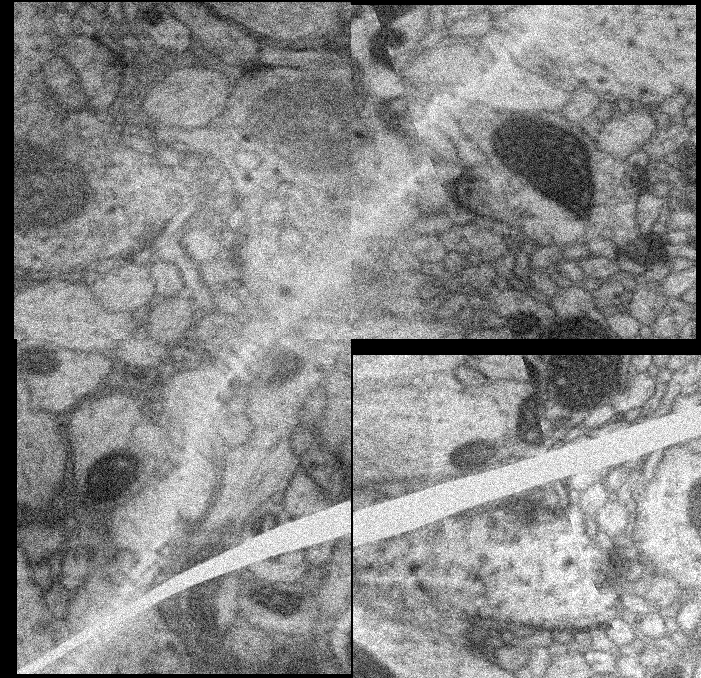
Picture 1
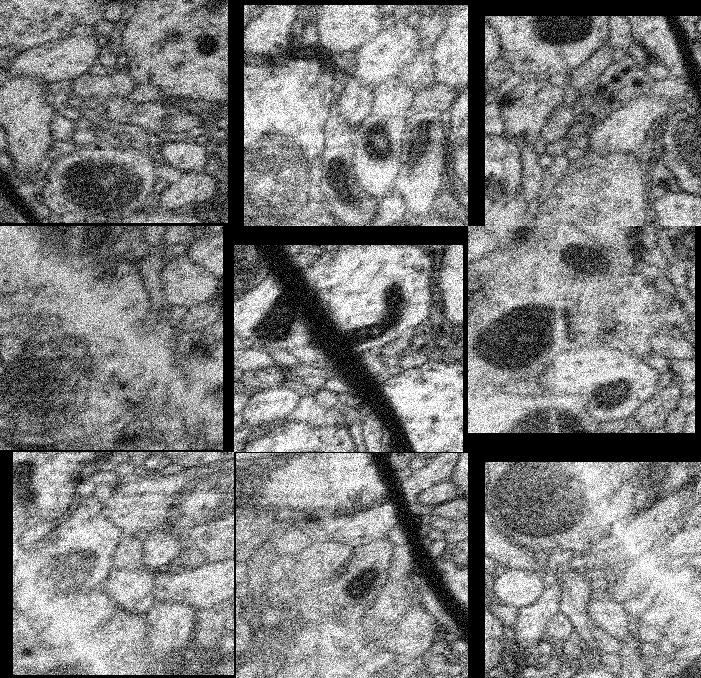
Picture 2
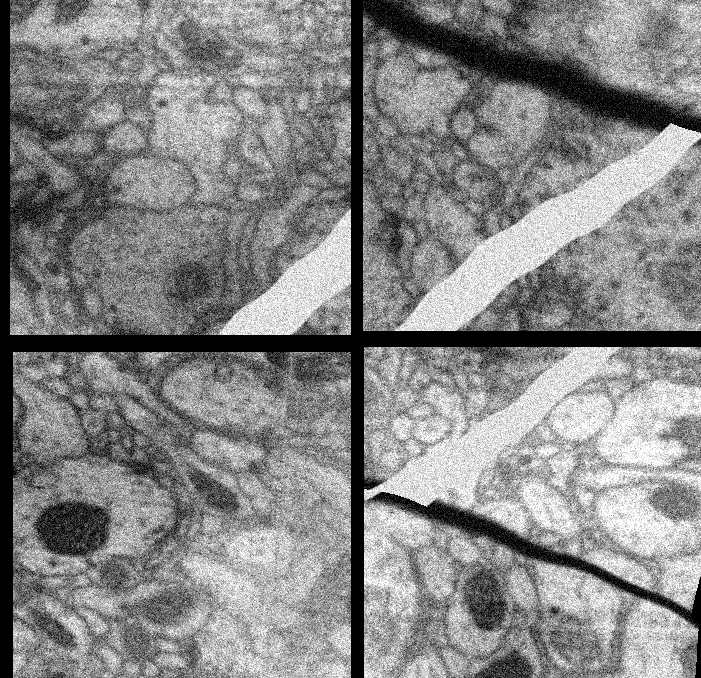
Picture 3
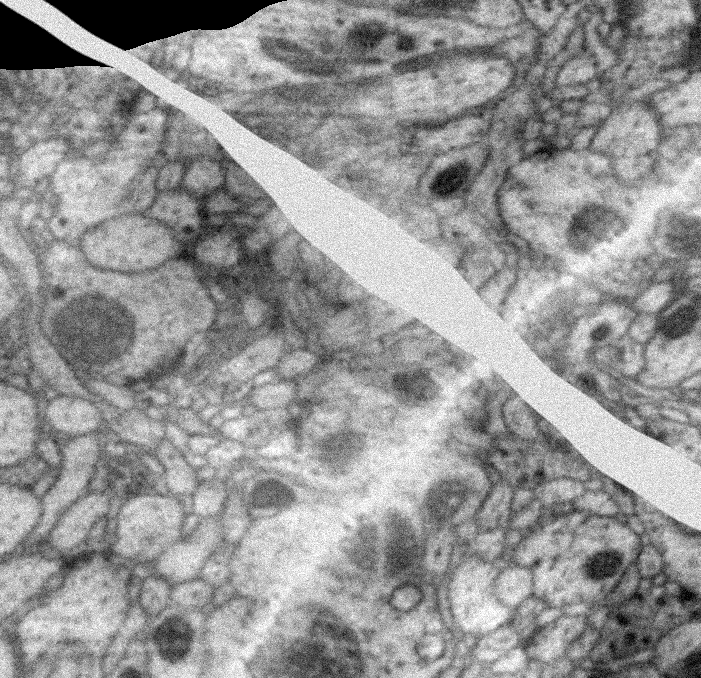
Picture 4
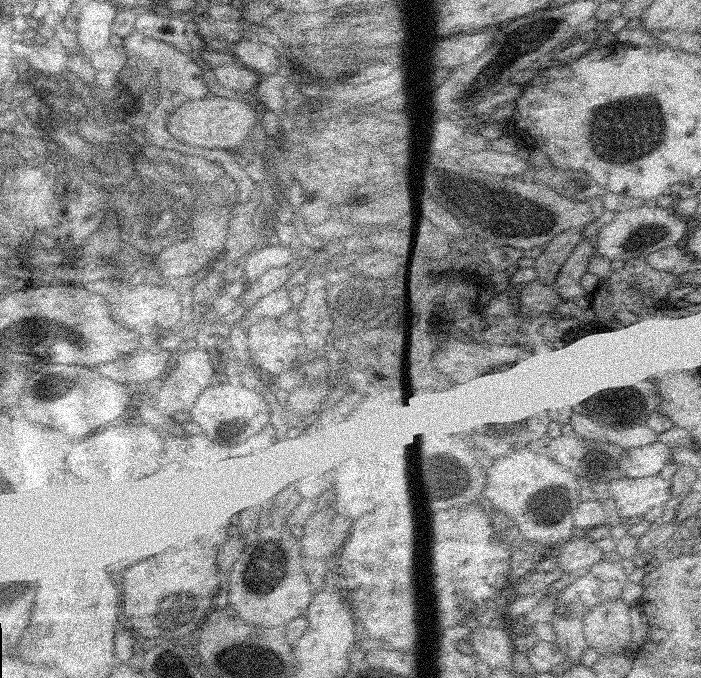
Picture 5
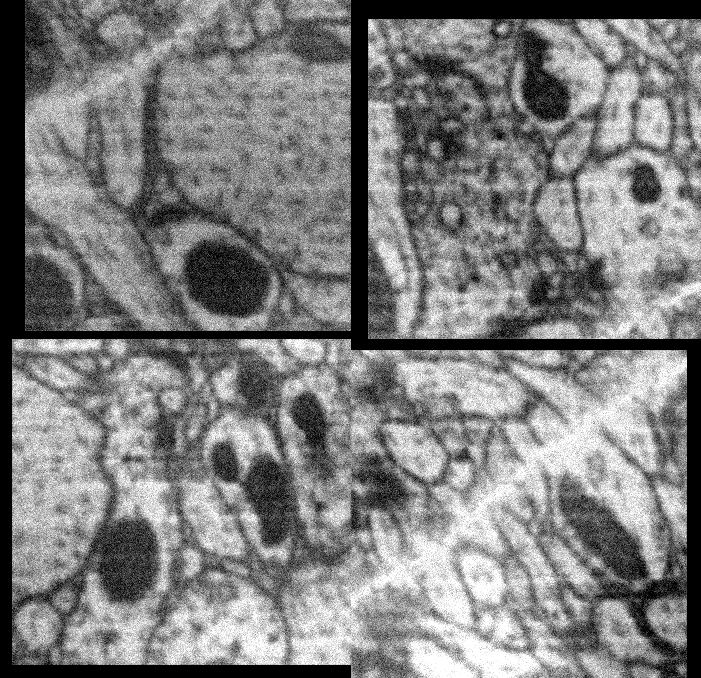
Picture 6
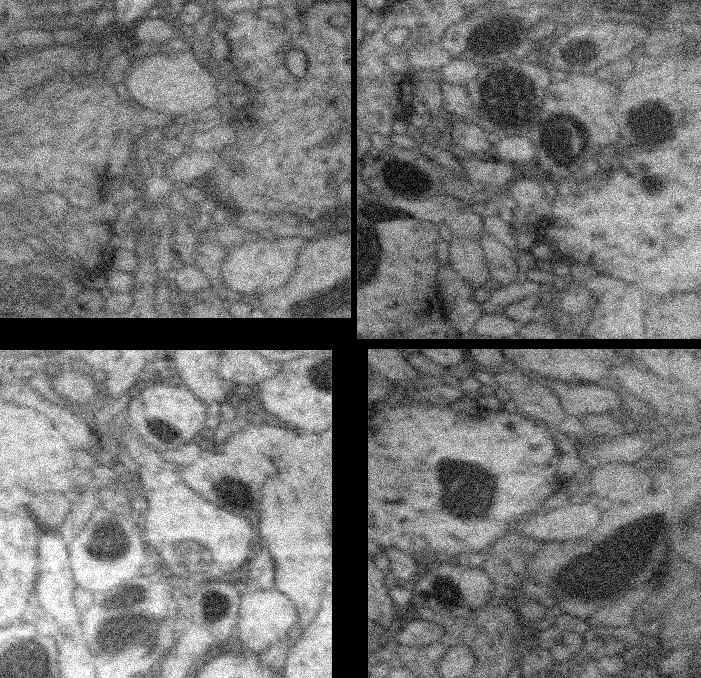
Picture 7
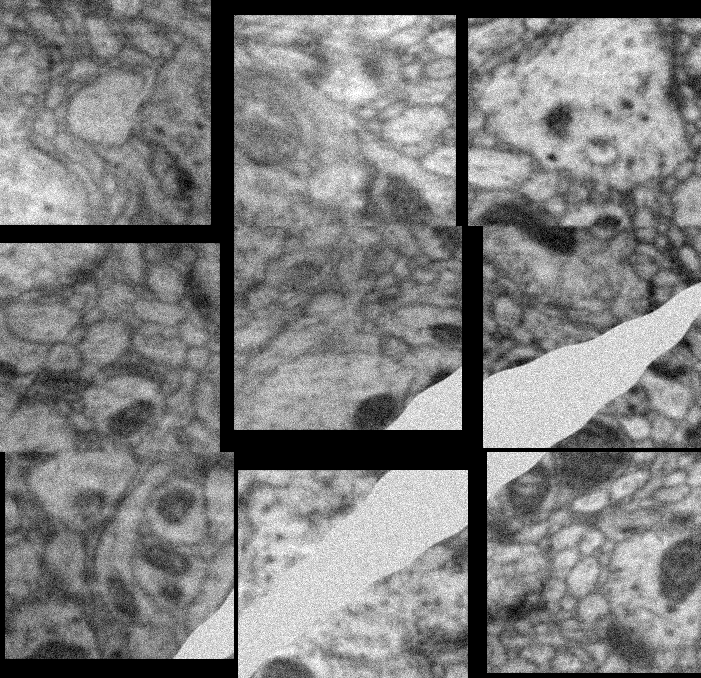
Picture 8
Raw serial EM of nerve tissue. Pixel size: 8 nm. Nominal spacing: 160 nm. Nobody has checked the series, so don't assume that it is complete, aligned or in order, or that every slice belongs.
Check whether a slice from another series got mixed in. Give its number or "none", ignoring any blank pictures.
6

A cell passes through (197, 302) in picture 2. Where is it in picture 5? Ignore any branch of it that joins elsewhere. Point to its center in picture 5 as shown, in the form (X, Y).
(539, 492)

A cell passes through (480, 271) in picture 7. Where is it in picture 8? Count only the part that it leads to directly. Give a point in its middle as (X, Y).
(583, 581)

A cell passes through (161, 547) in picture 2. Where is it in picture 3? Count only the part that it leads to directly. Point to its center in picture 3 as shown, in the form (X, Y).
(108, 111)

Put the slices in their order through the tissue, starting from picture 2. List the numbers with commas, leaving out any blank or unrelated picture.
2, 4, 3, 5, 7, 8, 1

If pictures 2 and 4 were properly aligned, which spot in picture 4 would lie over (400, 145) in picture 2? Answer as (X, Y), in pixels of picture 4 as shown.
(194, 653)

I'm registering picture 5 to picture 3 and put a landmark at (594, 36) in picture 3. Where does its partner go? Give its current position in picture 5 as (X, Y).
(435, 295)

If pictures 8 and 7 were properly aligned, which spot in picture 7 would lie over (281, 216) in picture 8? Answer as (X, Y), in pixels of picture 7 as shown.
(29, 190)

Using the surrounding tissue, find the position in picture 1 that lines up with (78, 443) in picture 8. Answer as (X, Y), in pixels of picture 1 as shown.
(161, 451)

